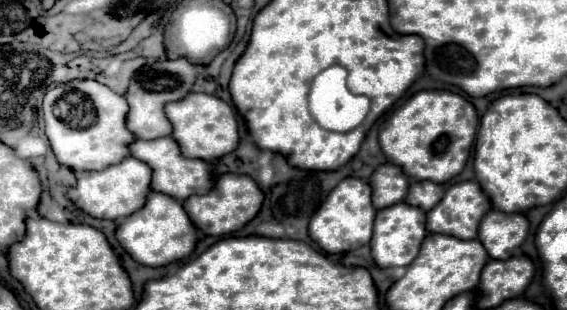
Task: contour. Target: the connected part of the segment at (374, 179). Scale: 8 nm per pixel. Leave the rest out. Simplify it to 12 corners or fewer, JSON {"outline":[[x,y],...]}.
{"outline":[[393,164],[371,174],[373,206],[381,210],[405,198],[409,178]]}

